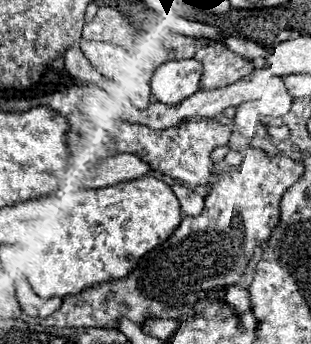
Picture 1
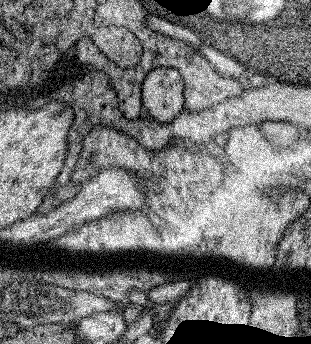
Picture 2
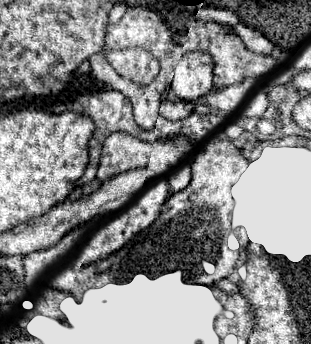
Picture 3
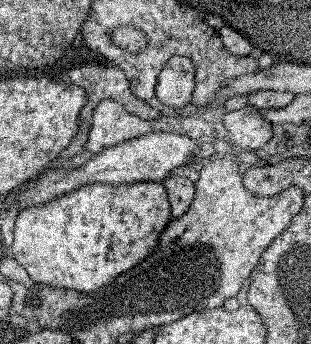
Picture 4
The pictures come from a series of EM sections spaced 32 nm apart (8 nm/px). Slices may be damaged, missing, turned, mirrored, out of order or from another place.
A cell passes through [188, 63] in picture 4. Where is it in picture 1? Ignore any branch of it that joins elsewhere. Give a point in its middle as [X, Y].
[176, 81]

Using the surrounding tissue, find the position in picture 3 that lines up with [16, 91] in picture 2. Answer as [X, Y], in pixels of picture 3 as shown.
[29, 97]

